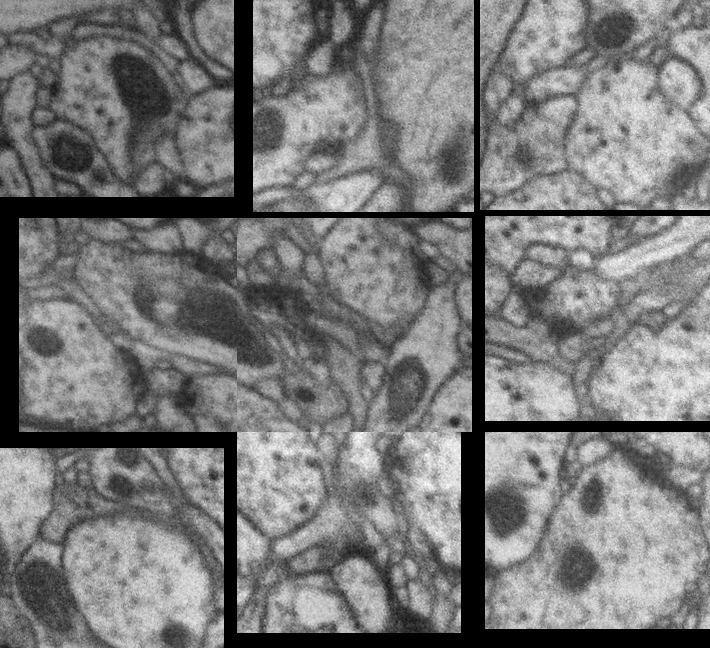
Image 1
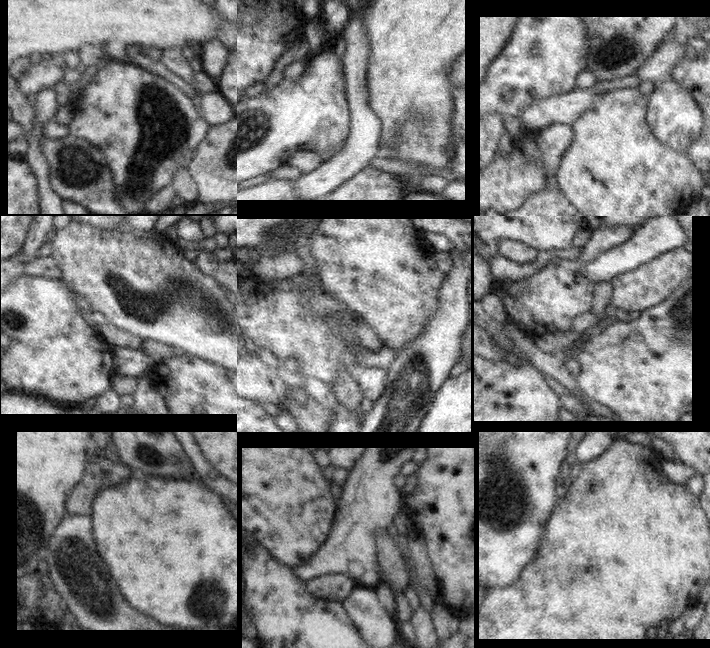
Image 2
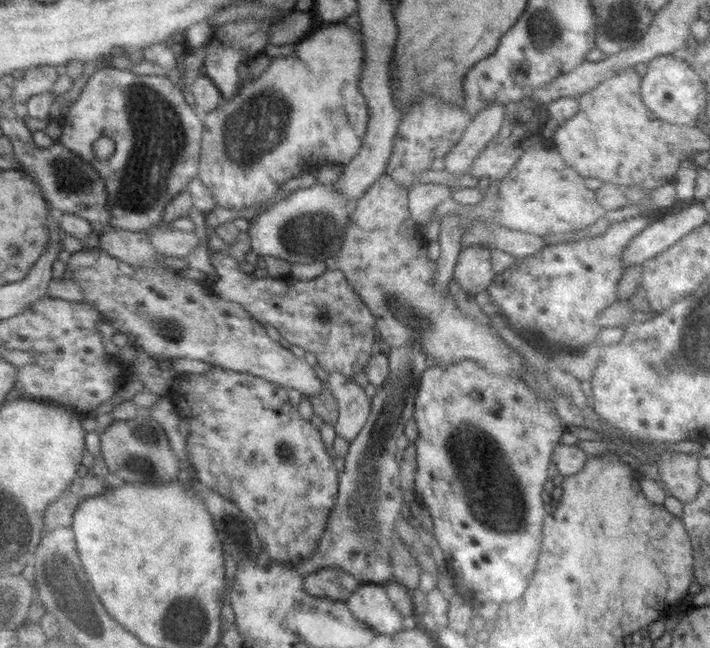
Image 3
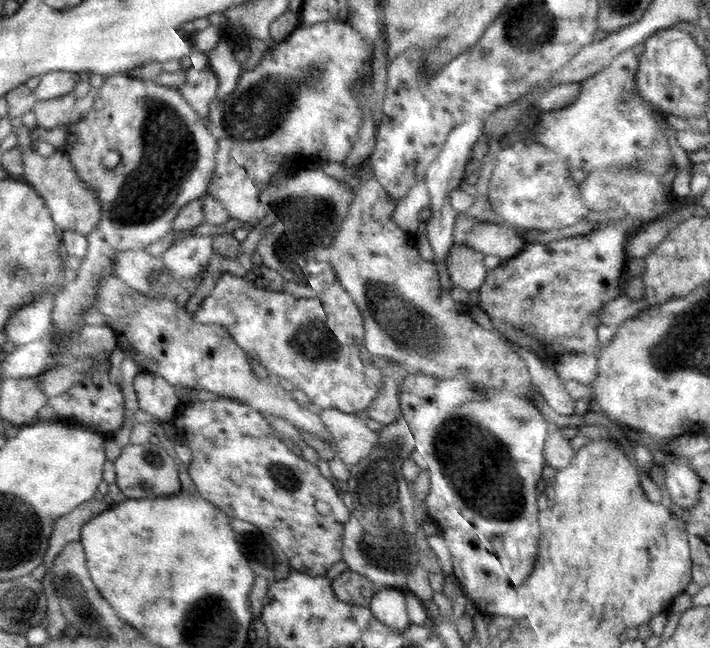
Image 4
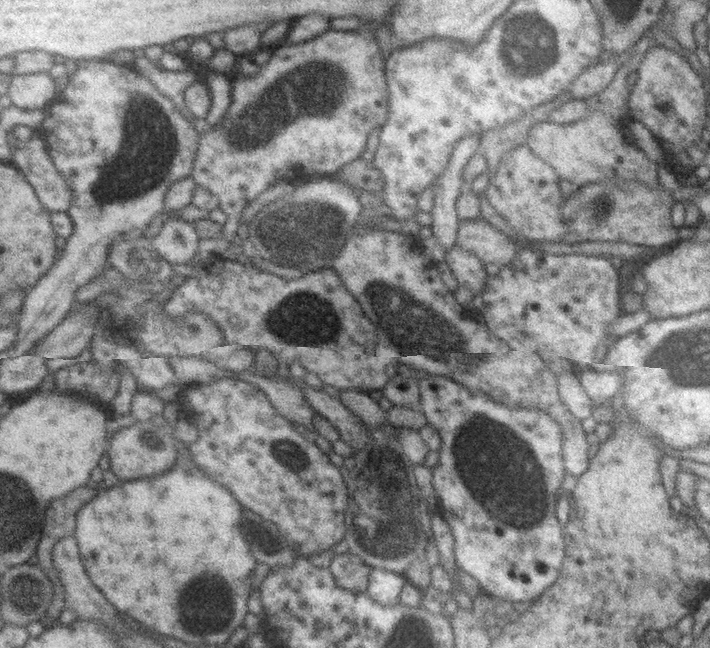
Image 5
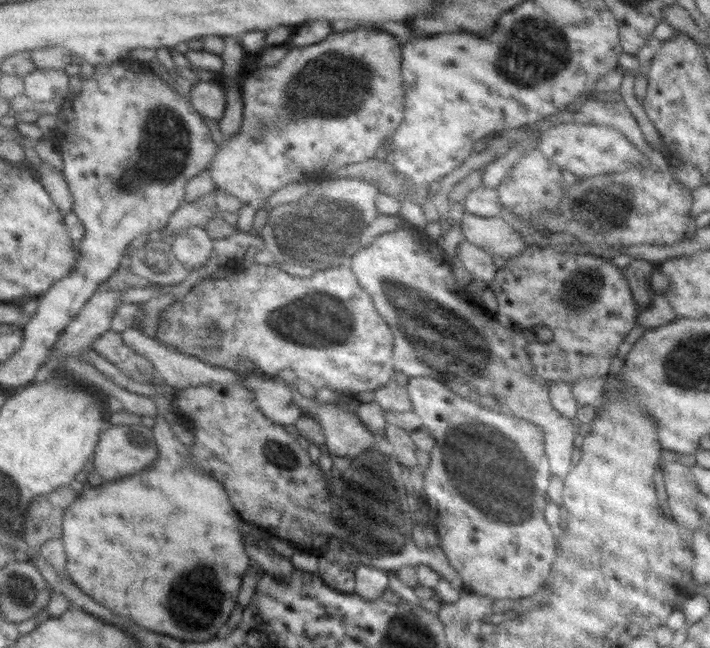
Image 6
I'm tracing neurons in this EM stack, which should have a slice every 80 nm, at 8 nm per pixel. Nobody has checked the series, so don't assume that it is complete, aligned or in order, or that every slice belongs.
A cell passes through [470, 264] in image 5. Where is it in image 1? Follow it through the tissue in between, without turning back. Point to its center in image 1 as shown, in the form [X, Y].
[490, 287]

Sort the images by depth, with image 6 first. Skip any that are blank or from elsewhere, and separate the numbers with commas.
6, 5, 4, 3, 2, 1

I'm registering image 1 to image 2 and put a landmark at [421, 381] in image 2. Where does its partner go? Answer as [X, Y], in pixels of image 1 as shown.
[418, 380]

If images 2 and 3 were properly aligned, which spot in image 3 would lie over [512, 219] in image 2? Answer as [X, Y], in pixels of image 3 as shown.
[524, 214]

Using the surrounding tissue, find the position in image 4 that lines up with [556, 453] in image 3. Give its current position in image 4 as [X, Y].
[552, 450]

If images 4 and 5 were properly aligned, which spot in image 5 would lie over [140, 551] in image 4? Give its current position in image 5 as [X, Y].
[138, 540]

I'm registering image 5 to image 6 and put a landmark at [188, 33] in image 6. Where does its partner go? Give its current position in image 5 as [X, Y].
[176, 33]

